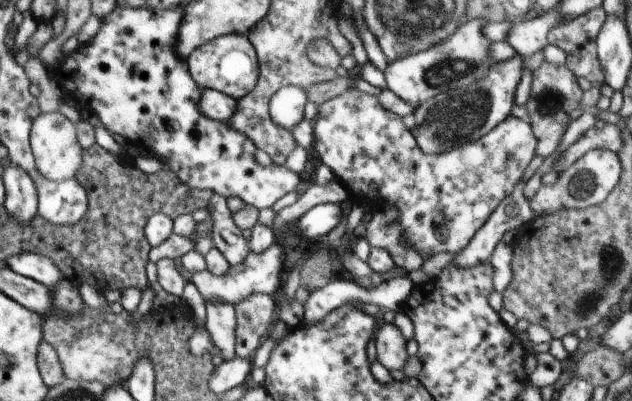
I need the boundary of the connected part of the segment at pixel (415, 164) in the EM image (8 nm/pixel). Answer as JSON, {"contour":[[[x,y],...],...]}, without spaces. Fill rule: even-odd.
{"contour":[[[349,88],[341,95],[322,103],[317,107],[318,119],[313,123],[313,147],[316,148],[322,164],[328,166],[332,170],[334,177],[344,185],[349,198],[353,203],[369,204],[369,203],[384,203],[389,204],[397,210],[399,216],[399,225],[401,228],[401,237],[405,243],[414,250],[425,254],[428,258],[440,253],[461,253],[474,238],[474,235],[486,224],[490,215],[498,208],[498,205],[505,199],[514,189],[522,182],[522,178],[526,168],[536,156],[535,148],[537,147],[536,137],[533,135],[531,126],[528,122],[522,121],[517,117],[510,115],[504,119],[499,125],[496,125],[489,133],[482,136],[478,140],[469,140],[467,143],[450,148],[449,151],[440,152],[439,154],[427,154],[420,149],[416,139],[412,136],[408,127],[404,125],[403,118],[394,112],[387,111],[380,104],[380,101],[374,95],[369,95],[355,88]]]}

